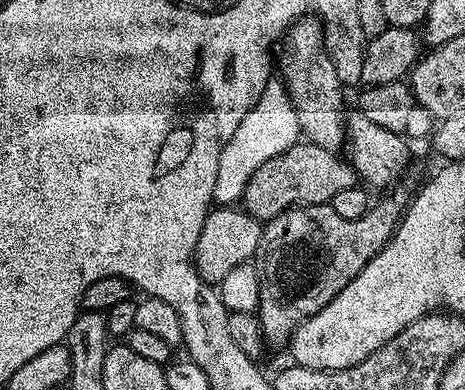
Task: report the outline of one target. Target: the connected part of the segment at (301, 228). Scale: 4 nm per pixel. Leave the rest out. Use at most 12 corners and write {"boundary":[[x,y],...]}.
{"boundary":[[401,179],[358,219],[331,204],[263,226],[258,316],[287,346],[386,247]]}

